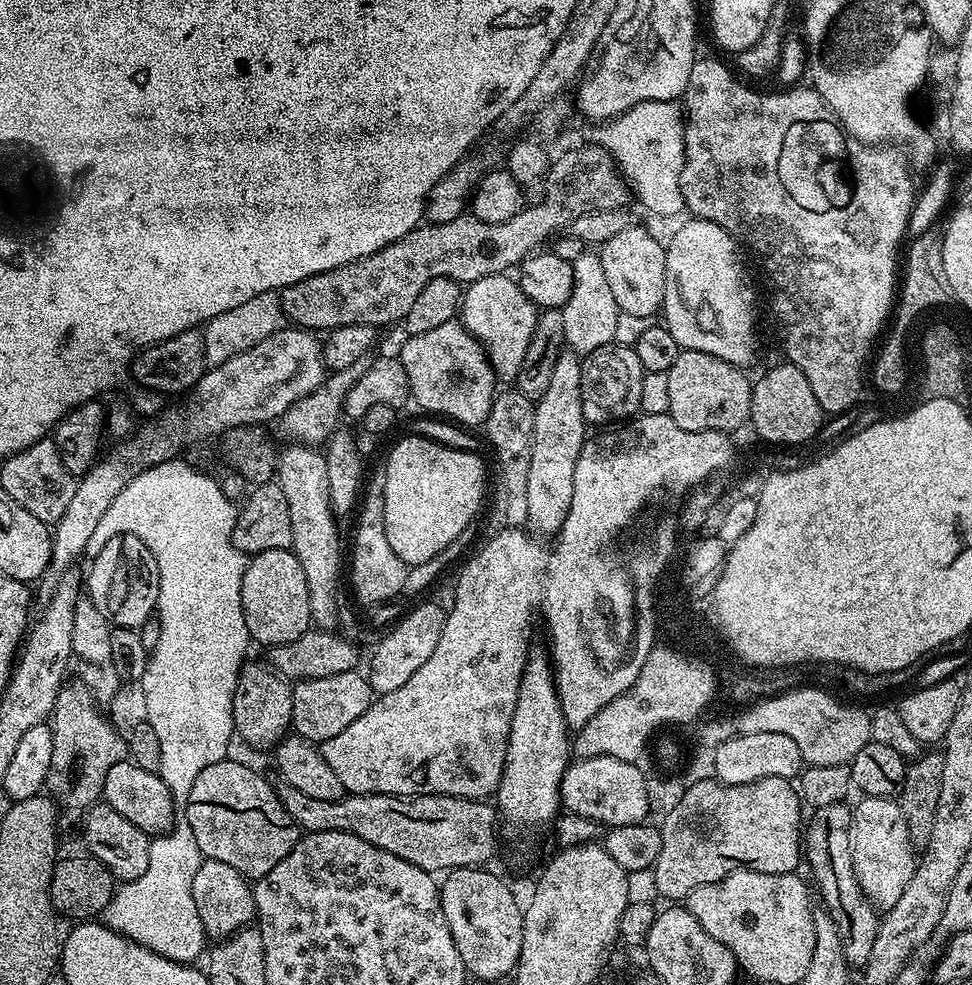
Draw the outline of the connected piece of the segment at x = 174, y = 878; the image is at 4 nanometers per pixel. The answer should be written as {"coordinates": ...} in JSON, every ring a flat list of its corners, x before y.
{"coordinates":[[186,822,173,823,168,831,160,833,149,843,146,871,138,874,138,878,121,883,112,893,102,913,102,922,118,934,154,950,154,954,162,958,170,958,179,964,192,964,200,955,201,959,206,952,206,937,202,918,198,918,198,906,194,906,194,874,198,874,201,859,198,842,194,842,194,830,190,830]]}

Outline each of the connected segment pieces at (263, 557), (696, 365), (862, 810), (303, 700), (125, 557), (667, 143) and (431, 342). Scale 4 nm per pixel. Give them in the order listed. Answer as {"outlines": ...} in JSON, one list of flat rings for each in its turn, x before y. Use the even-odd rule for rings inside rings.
{"outlines":[[[283,548,282,550,266,550,265,552,255,553,255,555,249,559,248,568,242,574,242,614,246,618,246,630,248,631,249,637,251,637,255,643,257,640,260,644,268,644,267,646,294,642,303,632,309,631,309,629,313,627,312,615,310,614,310,594,306,594,306,574,302,574,302,566,291,550,287,548]],[[681,351,676,361,667,370,669,384,669,408,667,415,672,417,682,430,695,432,727,432,732,428,740,428,749,423,752,415,753,381,744,377,745,373,730,362,722,362,722,358,714,358,701,352]],[[864,796,852,808,850,846,854,874,864,896,877,910,886,910,902,898,902,890,910,883,918,859,906,830,906,814,902,814,900,801,886,796]],[[353,670,346,674,330,674,330,678,314,678,301,680,291,685,293,698,293,714,291,731,303,740,311,740,319,746,325,744,334,734,342,734,350,722,362,718,366,710,371,708,374,699,372,687,368,685,367,675]],[[121,533,99,547,84,584,88,599,115,627,139,629,156,608,158,564,140,538]],[[677,101,638,102,613,120,603,121,597,128,600,129,594,136,595,143,612,155,630,185,631,195,640,199,640,204,646,211,653,212,656,216,676,216,685,211,680,189,680,175,684,169,684,110]],[[459,319,442,322,426,334,408,336,398,351,406,370,408,391,420,408,436,416,449,416,460,424,480,424,487,421,492,397,498,391,496,371,490,366,484,347,464,329]]]}

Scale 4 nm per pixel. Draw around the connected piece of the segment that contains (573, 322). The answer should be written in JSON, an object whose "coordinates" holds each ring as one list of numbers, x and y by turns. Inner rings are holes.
{"coordinates":[[586,250,577,260,573,260,572,269,574,270,574,290,562,309,564,343,577,356,583,358,617,339,616,327,619,326,620,320,622,321,622,313,618,302,614,302,614,294,606,282,602,262,595,251]]}

